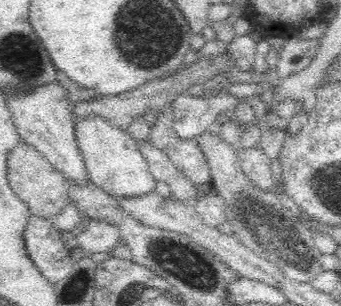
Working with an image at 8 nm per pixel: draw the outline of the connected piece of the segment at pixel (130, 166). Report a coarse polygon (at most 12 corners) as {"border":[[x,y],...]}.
{"border":[[88,115],[74,134],[89,180],[118,200],[156,191],[127,130]]}

